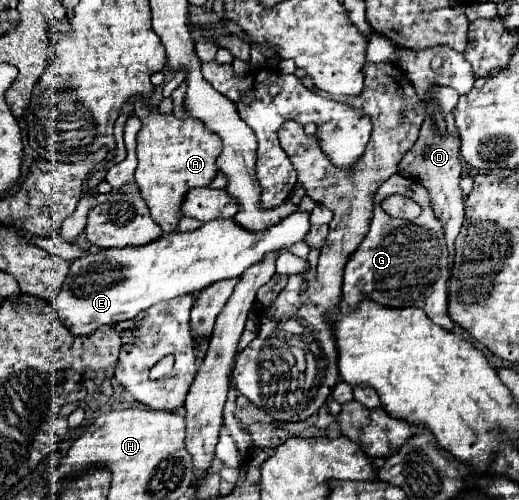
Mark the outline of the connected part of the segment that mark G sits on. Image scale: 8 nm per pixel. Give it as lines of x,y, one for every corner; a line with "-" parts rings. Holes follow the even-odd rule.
394,174
380,186
380,190
374,196
374,204
376,204
376,210
374,210
374,218
372,218
372,224
370,224
370,232
362,240
358,250
350,256
350,260
348,260
346,268
344,268
344,288
342,288
344,290
344,294
342,294
344,302
348,304
350,310
354,310
362,302
362,298
368,298
368,300
372,300
372,302
376,302
380,306
388,306
388,308
408,308
408,306
422,308
434,324
438,324
444,330
452,330
454,322
452,322
452,318
446,312
448,248
446,248
446,242
444,242
444,230
440,226
440,220
436,218
436,214
432,210
432,204
428,202
428,192
424,190
424,186
420,186
412,178
404,178
400,174
-
394,194
402,194
402,196
408,196
414,202
418,202
420,208
422,208
422,214
416,220
390,218
380,208
380,202
384,198
388,198
388,196
394,196

